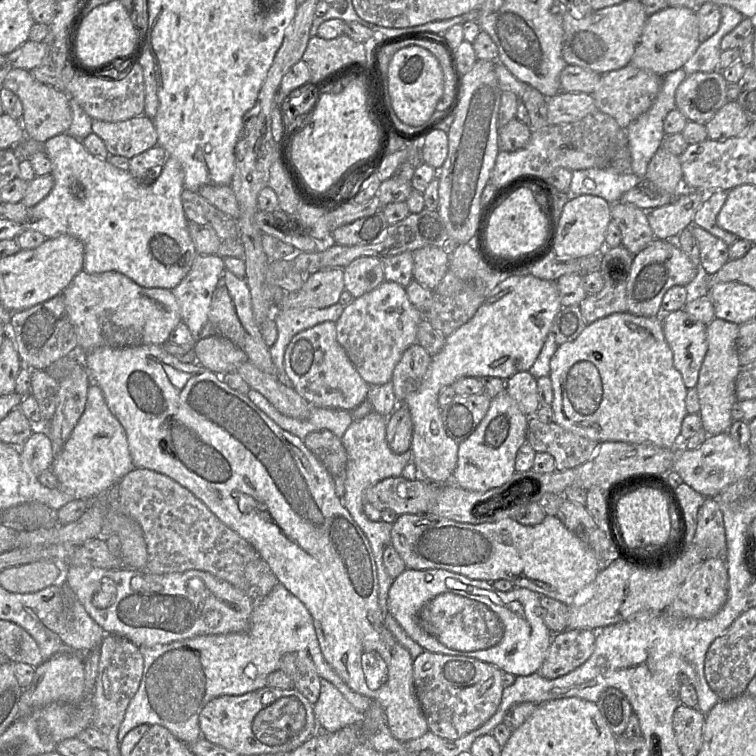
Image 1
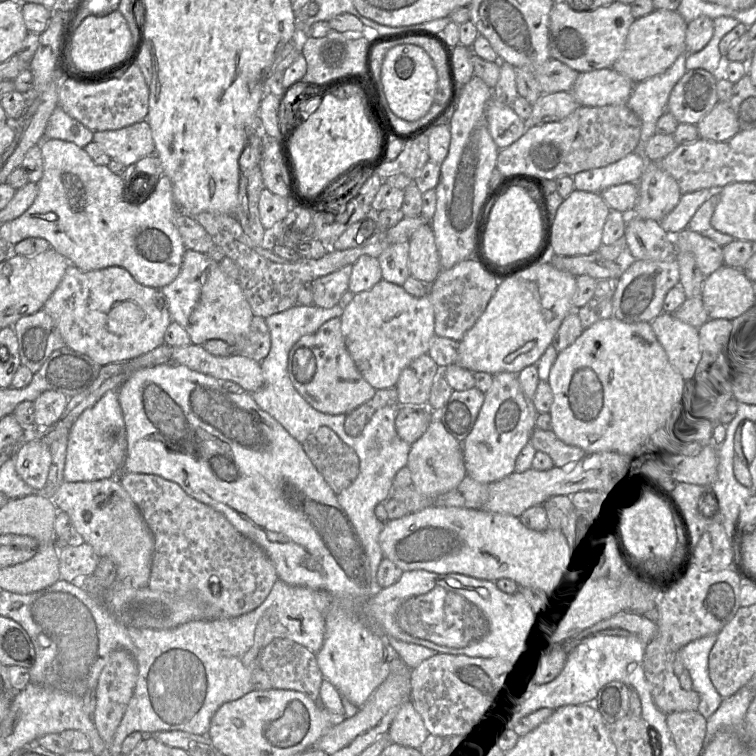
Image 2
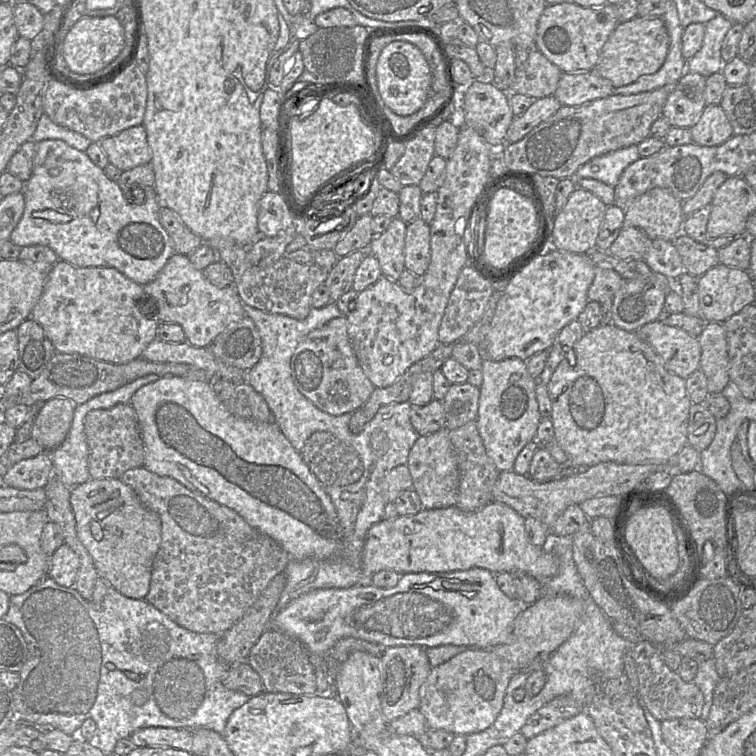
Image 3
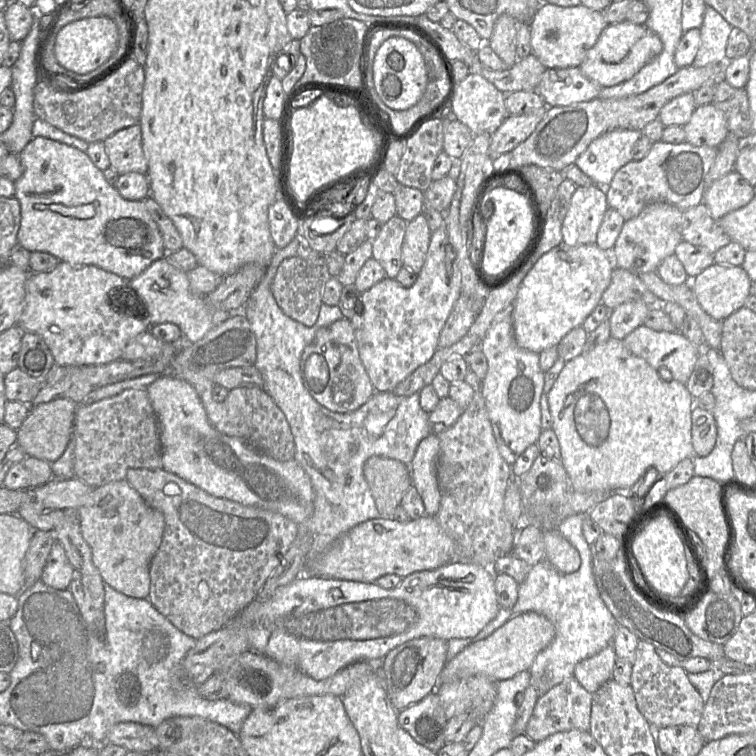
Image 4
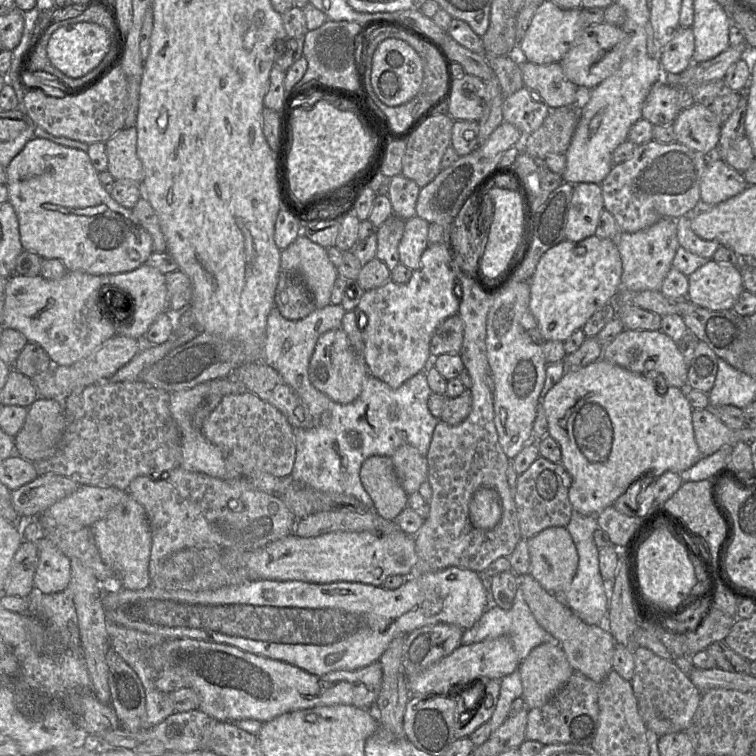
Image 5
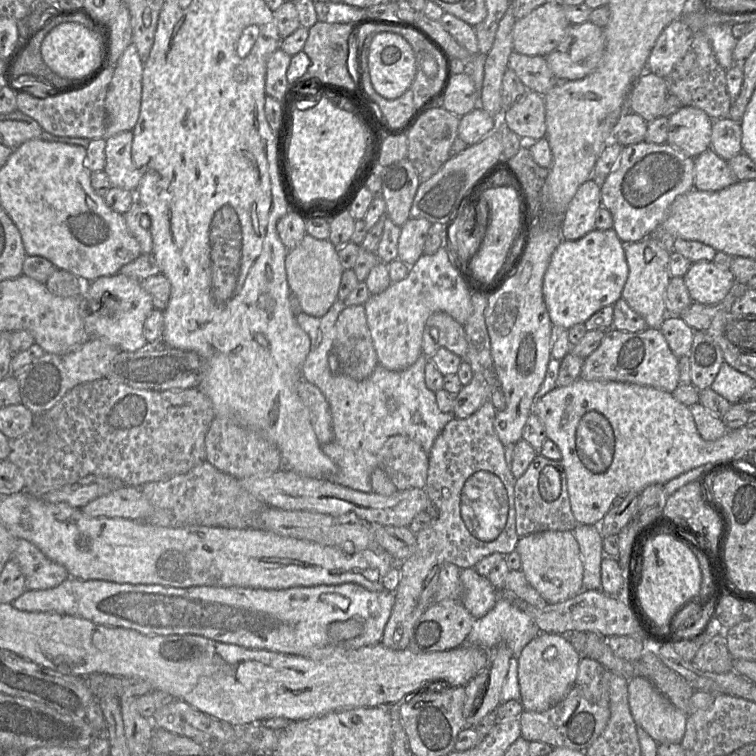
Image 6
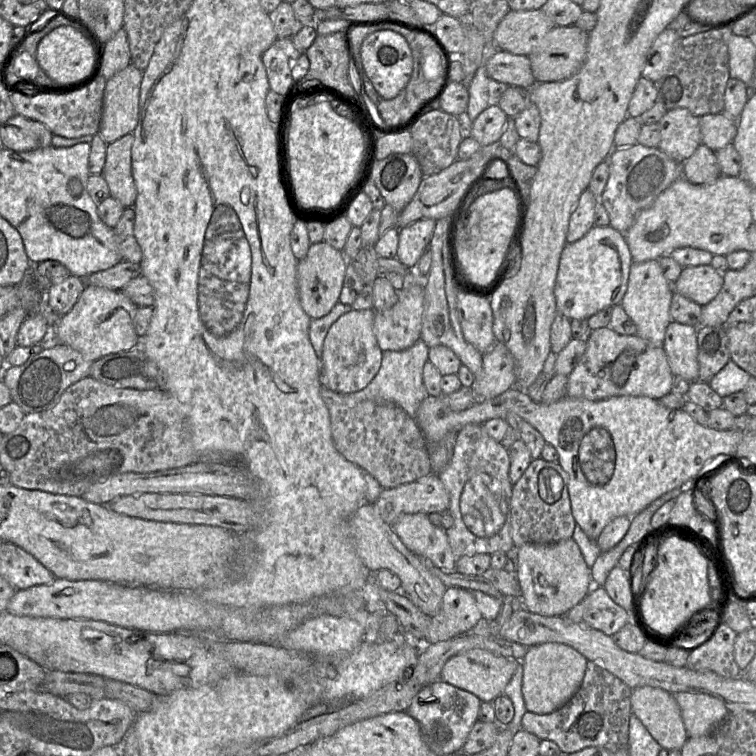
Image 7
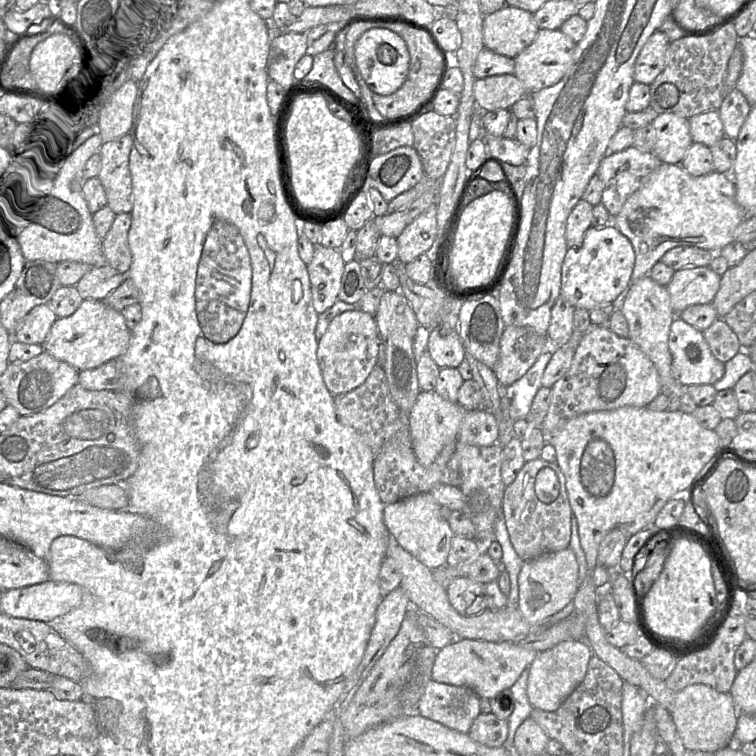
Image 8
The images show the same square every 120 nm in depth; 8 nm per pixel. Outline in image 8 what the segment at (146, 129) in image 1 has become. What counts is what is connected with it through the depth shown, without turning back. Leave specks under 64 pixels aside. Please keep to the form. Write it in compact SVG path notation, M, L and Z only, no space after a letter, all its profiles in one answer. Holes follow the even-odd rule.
M130 134L105 143L101 149L101 181L107 205L115 214L131 213L133 208L132 177L129 156L133 146Z

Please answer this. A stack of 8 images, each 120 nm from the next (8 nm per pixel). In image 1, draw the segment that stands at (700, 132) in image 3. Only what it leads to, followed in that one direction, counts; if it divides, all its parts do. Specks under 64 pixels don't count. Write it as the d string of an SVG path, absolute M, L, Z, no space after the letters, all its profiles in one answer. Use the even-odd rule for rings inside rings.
M728 101L705 123L708 138L724 141L743 134L750 122L737 101Z

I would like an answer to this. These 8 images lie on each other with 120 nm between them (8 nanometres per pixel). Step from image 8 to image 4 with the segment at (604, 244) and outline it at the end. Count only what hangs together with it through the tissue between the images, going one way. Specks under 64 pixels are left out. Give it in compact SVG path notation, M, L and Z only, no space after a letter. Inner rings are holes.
M562 242L543 254L523 279L512 304L513 332L518 346L539 354L557 346L567 333L582 326L585 319L601 303L615 267L610 252L600 249L597 244L571 247Z

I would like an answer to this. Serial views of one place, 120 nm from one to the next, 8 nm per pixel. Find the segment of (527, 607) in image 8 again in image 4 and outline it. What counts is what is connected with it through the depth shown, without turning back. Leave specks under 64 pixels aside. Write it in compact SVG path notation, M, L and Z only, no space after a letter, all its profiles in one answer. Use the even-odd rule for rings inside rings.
M558 530L544 531L545 559L562 574L571 574L580 568L581 559L576 548Z

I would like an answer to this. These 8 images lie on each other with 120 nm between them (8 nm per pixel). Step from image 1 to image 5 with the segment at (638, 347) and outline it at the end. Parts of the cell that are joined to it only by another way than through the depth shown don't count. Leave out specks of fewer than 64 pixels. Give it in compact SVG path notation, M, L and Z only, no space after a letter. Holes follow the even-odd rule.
M603 358L577 371L566 372L560 381L546 394L543 407L548 421L549 435L559 443L561 448L561 463L571 478L571 486L569 489L570 503L574 511L583 515L597 516L600 514L605 508L613 505L614 502L626 492L629 486L640 477L658 478L667 471L682 473L695 465L703 457L708 457L703 456L695 440L692 423L693 408L686 397L686 389L668 387L665 394L660 395L655 389L653 380L639 373L629 371Z

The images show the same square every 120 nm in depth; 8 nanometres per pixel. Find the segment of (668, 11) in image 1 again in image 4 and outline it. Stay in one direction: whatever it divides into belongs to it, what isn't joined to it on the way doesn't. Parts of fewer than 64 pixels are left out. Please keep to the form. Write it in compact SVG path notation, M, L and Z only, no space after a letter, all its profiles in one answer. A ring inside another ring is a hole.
M628 20L607 25L594 46L587 52L579 68L601 87L611 87L632 78L663 49L659 36L644 24Z

